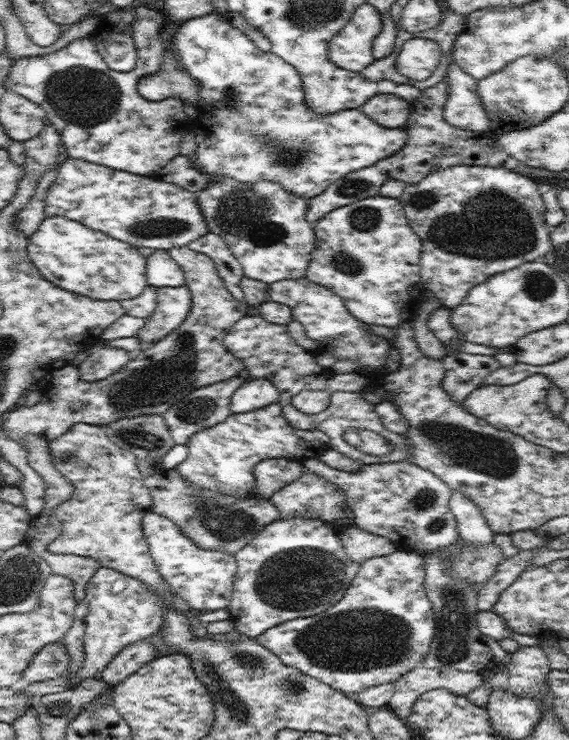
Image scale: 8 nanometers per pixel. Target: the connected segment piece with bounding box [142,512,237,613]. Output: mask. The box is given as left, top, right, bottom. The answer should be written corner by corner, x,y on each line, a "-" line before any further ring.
148,512
142,520
142,531
146,537
152,559
158,567
162,578
169,584
170,592
188,602
193,612
226,609
232,598
233,582
237,571
236,558
224,551
210,551
198,547
190,538
184,536
174,522
157,513

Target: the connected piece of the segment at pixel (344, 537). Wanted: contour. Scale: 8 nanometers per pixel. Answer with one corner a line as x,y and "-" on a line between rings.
355,525
346,530
338,531
336,528
335,530
342,541
346,555
352,562
362,564
366,560
397,552
395,542
388,537
362,530

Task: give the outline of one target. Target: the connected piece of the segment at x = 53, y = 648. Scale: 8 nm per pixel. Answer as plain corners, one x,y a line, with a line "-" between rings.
63,641
51,642
25,668
23,678
28,683
50,680
60,676
68,668
69,655

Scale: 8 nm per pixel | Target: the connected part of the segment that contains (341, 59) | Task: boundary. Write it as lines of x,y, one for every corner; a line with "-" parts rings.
364,3
350,22
328,42
328,56
339,68
362,72
375,61
374,40
382,32
382,17
374,6

